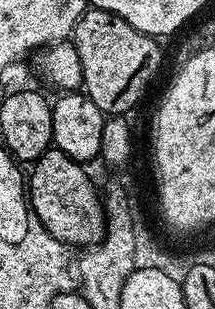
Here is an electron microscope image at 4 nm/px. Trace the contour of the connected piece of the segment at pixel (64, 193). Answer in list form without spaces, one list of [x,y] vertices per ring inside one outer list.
[[[49,149],[43,157],[31,164],[30,174],[26,179],[28,202],[38,221],[42,221],[45,232],[49,236],[52,234],[57,244],[67,245],[69,248],[87,249],[104,238],[106,216],[102,195],[101,192],[96,192],[91,177],[84,171],[87,170],[66,157],[66,153]]]

